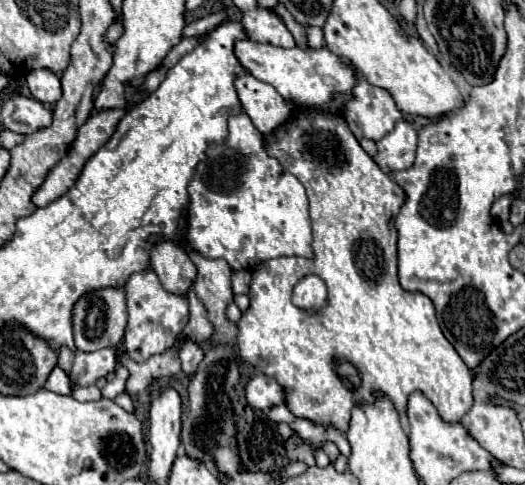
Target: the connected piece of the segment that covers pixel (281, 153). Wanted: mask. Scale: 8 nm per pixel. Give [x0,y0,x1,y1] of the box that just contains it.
[237,108,473,432]

